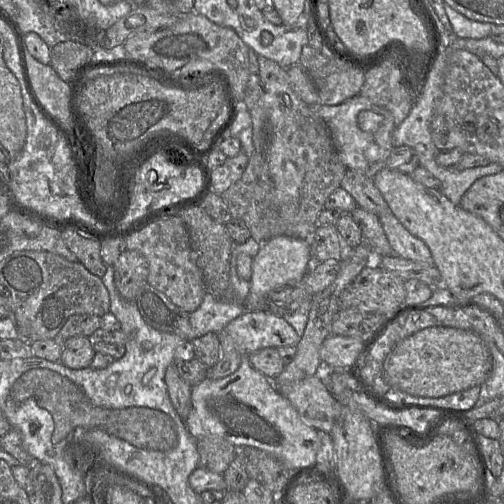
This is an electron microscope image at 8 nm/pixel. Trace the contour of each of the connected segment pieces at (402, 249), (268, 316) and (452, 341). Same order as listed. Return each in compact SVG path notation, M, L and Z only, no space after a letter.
M392 211L382 212L378 217L395 255L430 266L435 265L427 245L412 235Z
M244 311L232 320L218 333L221 345L221 357L218 363L208 369L207 378L221 379L234 373L245 355L264 348L279 348L283 346L297 346L300 337L294 328L283 317L264 311Z
M445 326L429 327L405 338L384 362L391 388L418 397L439 398L481 386L492 369L488 348L475 333Z

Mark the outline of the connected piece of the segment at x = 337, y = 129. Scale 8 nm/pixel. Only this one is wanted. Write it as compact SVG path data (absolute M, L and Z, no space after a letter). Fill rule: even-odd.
M358 94L338 105L318 105L315 112L327 125L338 157L347 169L361 172L373 179L377 172L386 167L387 159L394 148L392 134L396 128L394 119L387 110ZM363 110L373 111L382 116L382 123L376 132L365 132L359 128L357 117Z

